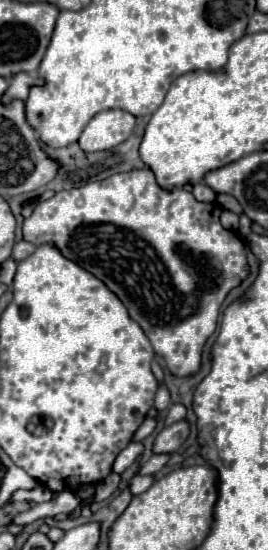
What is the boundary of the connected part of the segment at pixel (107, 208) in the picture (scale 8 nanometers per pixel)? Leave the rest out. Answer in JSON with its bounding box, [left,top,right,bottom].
[23,168,249,376]

